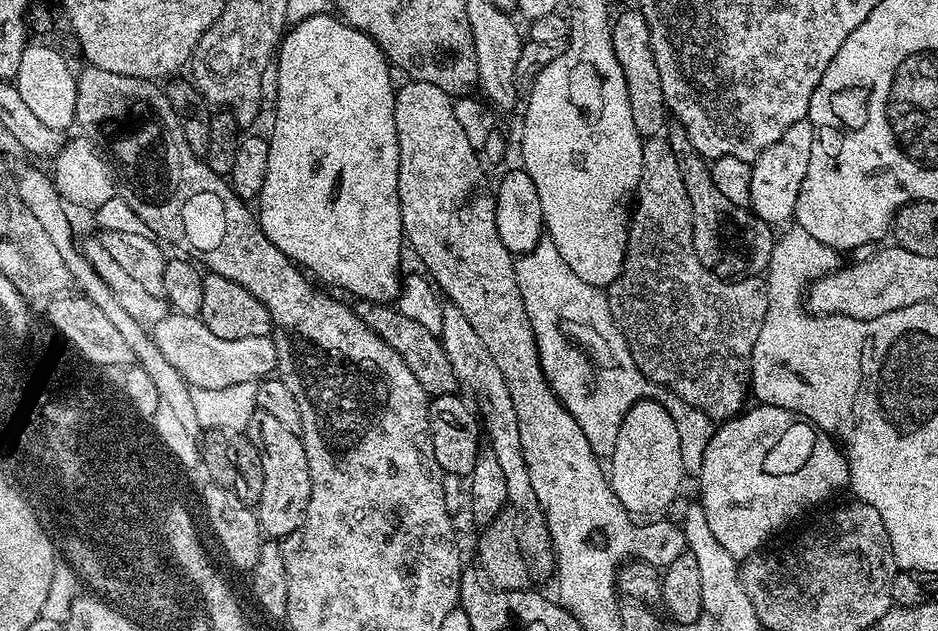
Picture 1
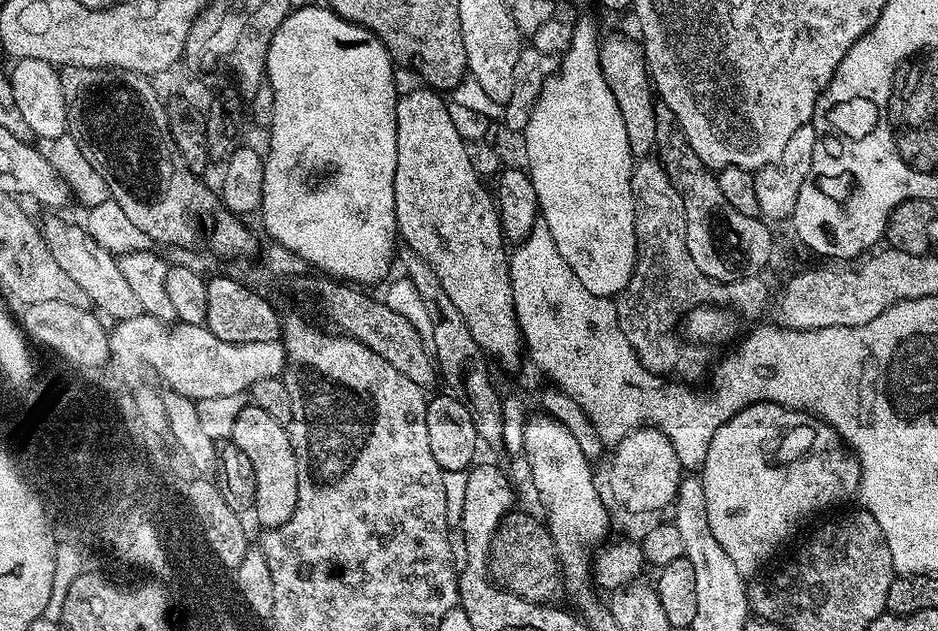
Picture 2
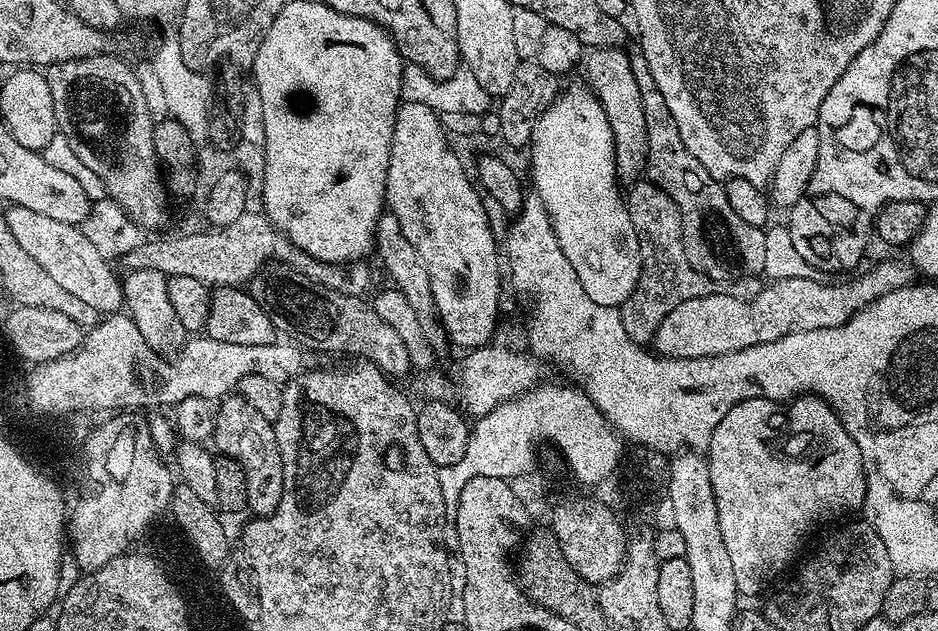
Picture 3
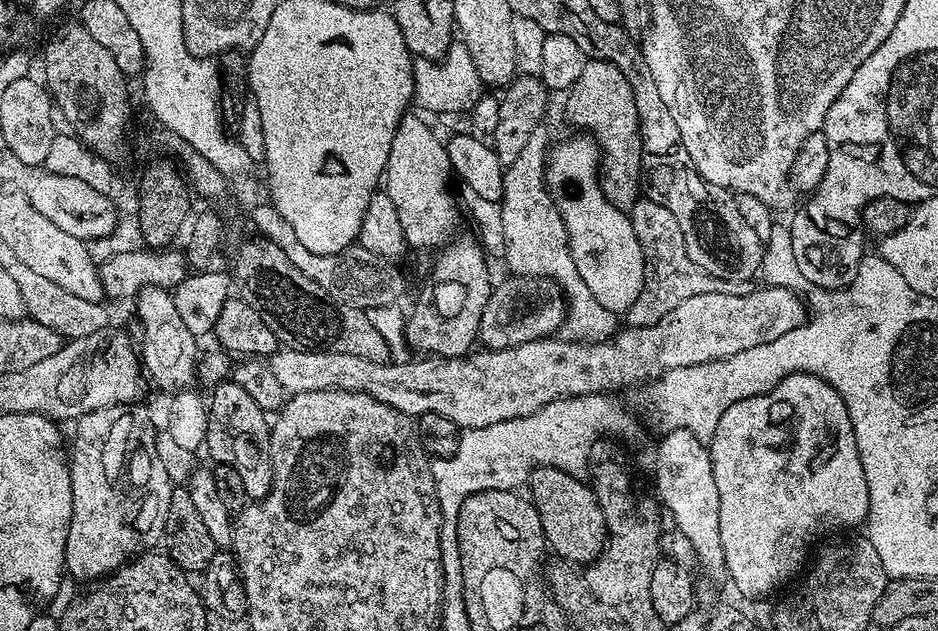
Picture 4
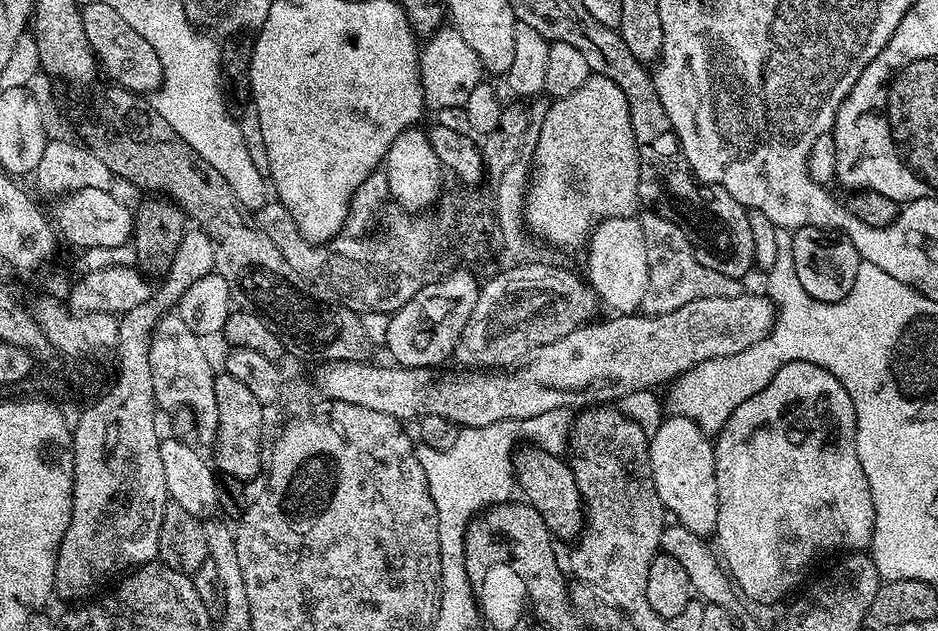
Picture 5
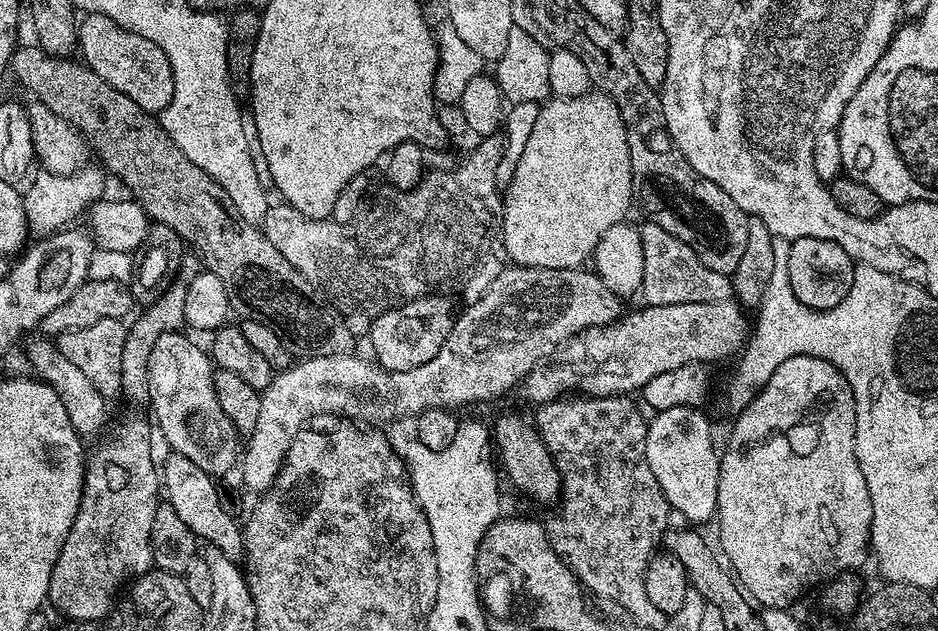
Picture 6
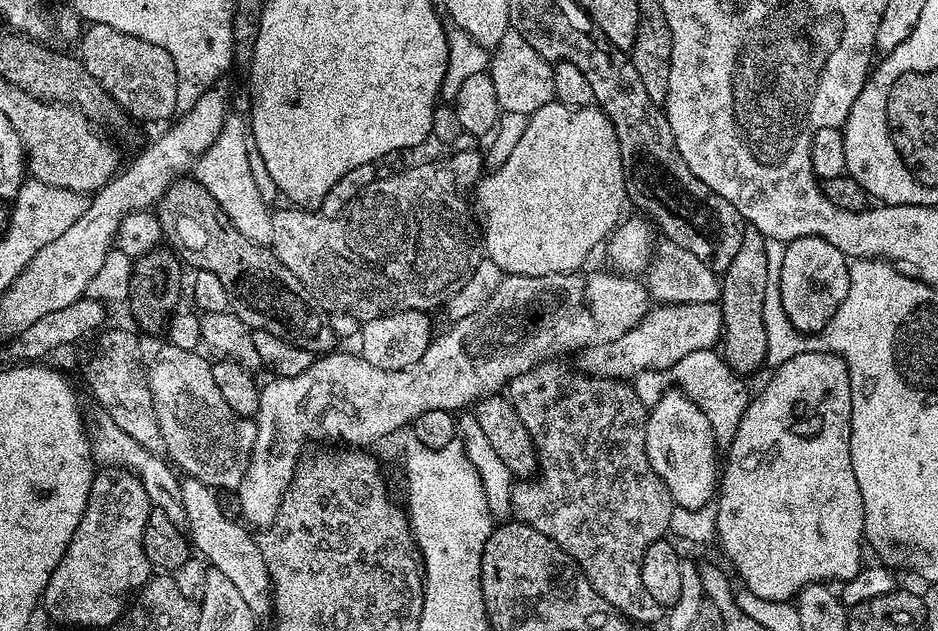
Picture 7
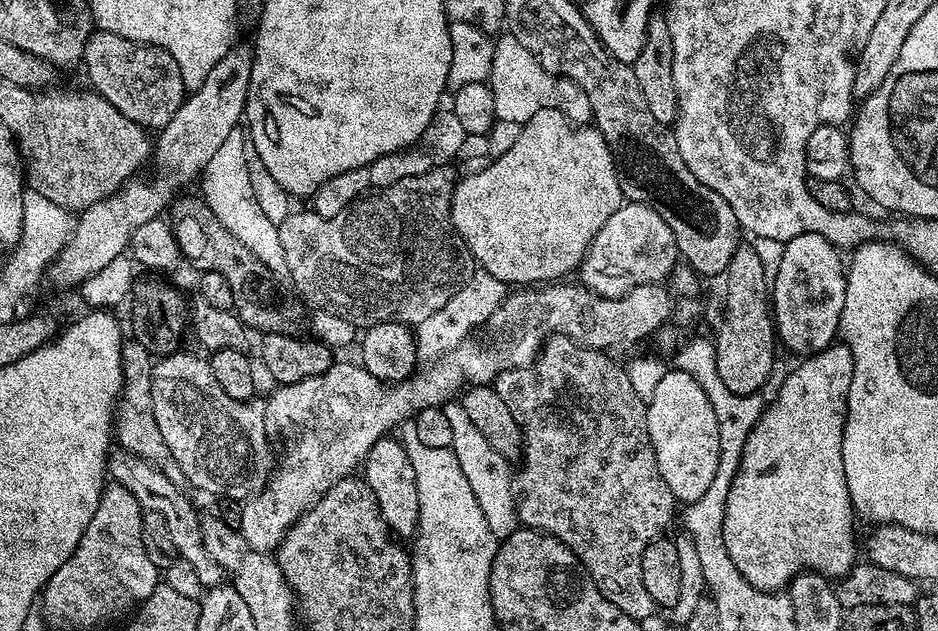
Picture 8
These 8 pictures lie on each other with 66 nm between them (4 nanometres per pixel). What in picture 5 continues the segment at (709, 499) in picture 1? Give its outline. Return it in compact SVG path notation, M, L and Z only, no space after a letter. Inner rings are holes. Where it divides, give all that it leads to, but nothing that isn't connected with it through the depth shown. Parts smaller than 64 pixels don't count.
M790 362L784 364L774 378L766 386L766 390L758 390L758 394L748 396L734 414L726 422L724 429L715 437L716 481L718 482L718 522L714 533L714 544L722 557L722 563L729 576L732 577L739 595L756 604L776 604L791 588L800 584L799 572L811 562L815 556L823 552L847 554L867 549L872 543L874 530L874 498L870 498L870 486L866 482L866 474L862 470L862 462L858 462L856 449L856 415L854 402L850 402L850 394L846 394L846 386L830 374L830 370L822 370L822 366L814 366L814 362Z

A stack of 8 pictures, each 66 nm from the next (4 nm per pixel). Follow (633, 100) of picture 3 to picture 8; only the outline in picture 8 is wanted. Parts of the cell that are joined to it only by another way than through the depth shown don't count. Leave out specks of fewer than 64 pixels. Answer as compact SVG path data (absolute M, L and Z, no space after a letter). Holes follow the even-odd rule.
M547 108L538 110L534 118L530 118L523 124L521 133L518 134L518 142L507 150L506 154L495 157L485 168L472 172L469 176L461 175L452 189L452 214L450 227L458 237L459 243L467 248L469 256L481 269L488 271L496 279L500 279L507 286L540 286L545 282L560 282L565 279L567 272L575 273L588 247L592 245L592 239L606 226L606 218L614 214L620 205L625 203L624 195L620 189L620 174L618 161L612 154L612 147L604 140L604 135L595 126L580 126L575 128L571 120L560 113L558 109Z

